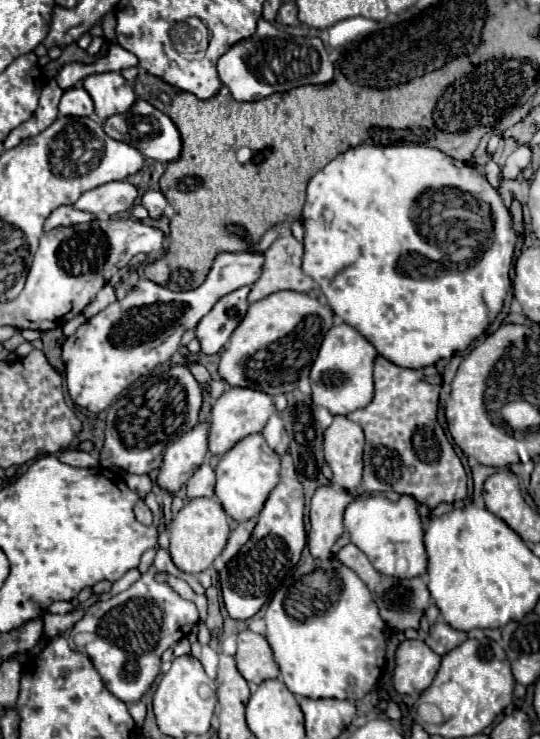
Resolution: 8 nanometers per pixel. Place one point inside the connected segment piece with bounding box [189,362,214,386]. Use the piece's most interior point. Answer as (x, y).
(201, 374)

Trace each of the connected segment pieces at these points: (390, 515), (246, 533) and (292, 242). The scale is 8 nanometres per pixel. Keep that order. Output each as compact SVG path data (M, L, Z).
M368 496L368 498L352 502L346 508L344 526L350 534L350 542L356 544L368 556L368 560L380 574L394 576L394 578L416 578L426 574L426 566L428 566L428 556L424 548L424 528L422 528L418 508L420 504L416 502L414 496L400 496L398 500L390 500L386 496Z
M252 518L252 520L248 520L248 522L238 524L238 528L232 530L232 534L230 534L230 538L228 538L228 544L226 544L224 552L222 552L222 560L224 560L224 562L232 560L232 558L238 554L238 550L240 550L240 548L248 542L248 538L252 536L254 526L256 526L256 520Z
M292 234L280 236L272 242L272 246L264 254L262 274L252 284L248 294L248 302L258 302L280 290L294 290L310 294L316 290L316 284L310 276L302 272L302 256L304 246Z

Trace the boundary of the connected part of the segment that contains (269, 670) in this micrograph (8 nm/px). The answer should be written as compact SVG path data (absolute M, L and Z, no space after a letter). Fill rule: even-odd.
M250 630L238 634L236 666L238 672L252 684L280 676L280 668L272 656L270 644L262 634L254 634Z

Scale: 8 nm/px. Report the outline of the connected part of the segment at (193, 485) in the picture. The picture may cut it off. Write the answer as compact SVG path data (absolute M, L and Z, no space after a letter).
M202 464L194 476L186 484L186 496L188 498L200 498L200 496L214 496L214 484L216 476L210 464Z

